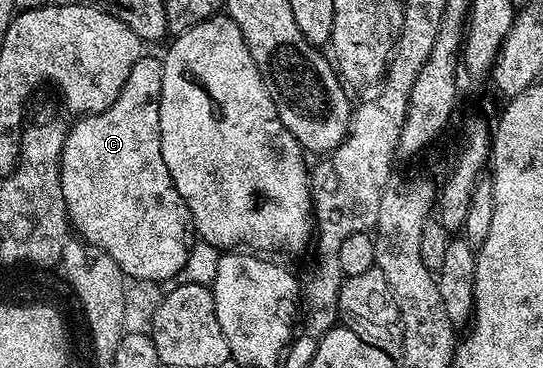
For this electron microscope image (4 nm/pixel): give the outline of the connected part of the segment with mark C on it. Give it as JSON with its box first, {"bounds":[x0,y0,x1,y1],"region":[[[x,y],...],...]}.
{"bounds":[61,55,191,283],"region":[[[143,55],[131,67],[131,75],[127,75],[127,83],[123,91],[119,91],[119,99],[111,103],[101,113],[91,113],[81,115],[76,118],[77,122],[69,125],[69,133],[63,143],[61,152],[61,187],[63,189],[63,199],[65,200],[65,211],[69,218],[70,226],[79,234],[80,240],[86,241],[87,244],[93,245],[96,249],[103,249],[115,263],[125,273],[126,278],[133,281],[154,281],[156,283],[172,282],[177,273],[187,263],[188,253],[191,246],[191,222],[189,220],[189,208],[187,203],[179,195],[179,191],[173,186],[171,175],[167,171],[167,163],[163,163],[163,151],[161,150],[161,132],[159,131],[159,99],[163,91],[163,67],[161,66],[162,58],[149,57]]]}

